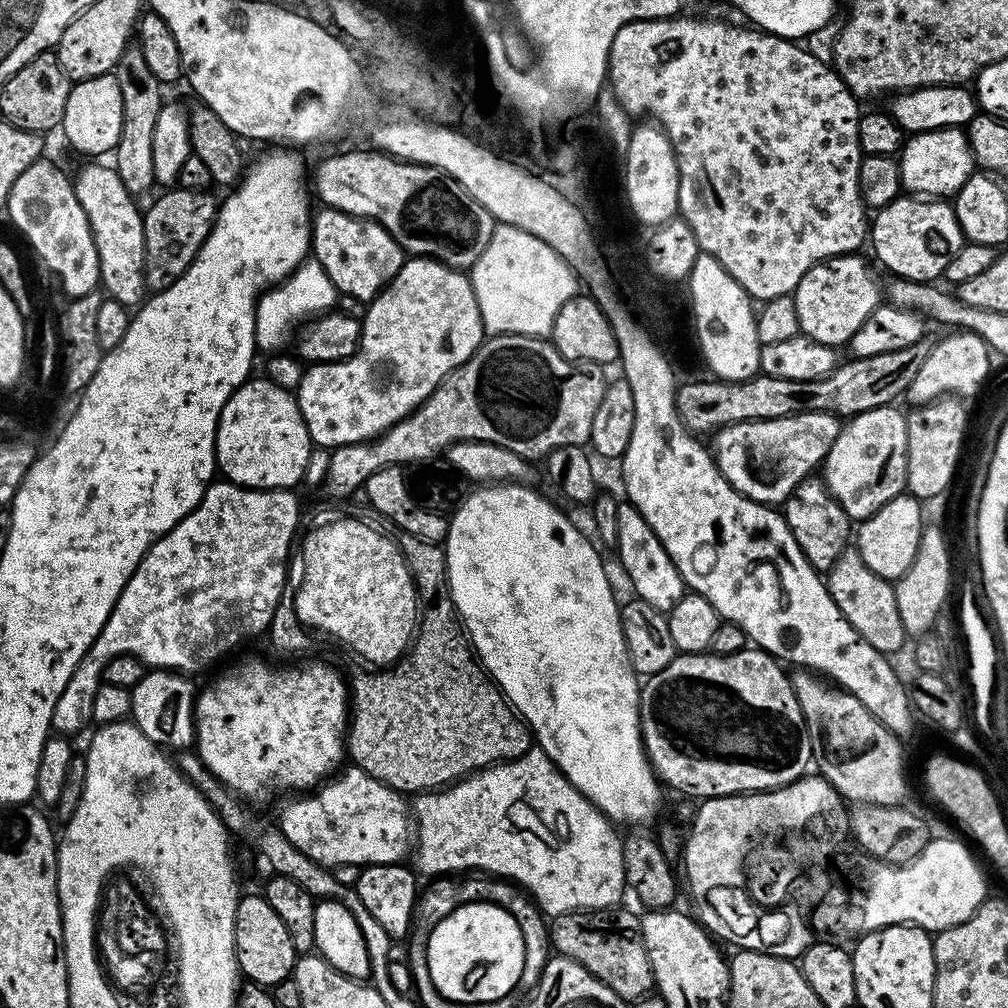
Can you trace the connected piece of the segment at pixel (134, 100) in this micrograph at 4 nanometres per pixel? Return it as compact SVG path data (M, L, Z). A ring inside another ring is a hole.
M138 46L124 49L122 58L116 63L114 75L118 82L118 90L122 90L122 134L114 149L114 167L129 195L140 198L143 192L148 192L152 186L154 187L154 122L158 122L158 114L162 107L162 85L158 78L154 78L154 74L150 74L146 58Z

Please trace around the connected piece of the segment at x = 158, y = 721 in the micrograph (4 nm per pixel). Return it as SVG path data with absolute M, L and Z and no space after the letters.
M167 670L145 671L142 679L130 689L132 694L131 723L136 725L150 742L161 749L193 747L196 739L197 685L192 685L187 675Z

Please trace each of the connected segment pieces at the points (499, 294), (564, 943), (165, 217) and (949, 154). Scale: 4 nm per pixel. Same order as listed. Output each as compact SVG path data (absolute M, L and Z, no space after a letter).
M500 224L497 227L491 242L480 255L480 263L472 265L470 279L472 287L476 289L480 317L485 329L492 334L551 337L558 310L562 310L564 303L578 292L578 278L561 256L534 234L526 234L512 224Z
M624 906L610 908L581 908L575 912L561 912L555 917L556 921L550 924L550 944L559 955L578 962L590 974L594 974L618 998L629 1002L644 999L653 991L654 981L650 958L646 954L646 946L640 929L640 916L637 913L627 912Z
M176 186L162 192L164 193L143 213L144 283L153 293L170 287L196 260L198 250L212 232L218 211L218 200L211 196L211 191L199 192Z
M939 128L933 132L917 132L909 135L899 153L898 163L903 191L920 198L955 197L957 190L968 181L974 171L972 147L968 145L967 135L960 128Z

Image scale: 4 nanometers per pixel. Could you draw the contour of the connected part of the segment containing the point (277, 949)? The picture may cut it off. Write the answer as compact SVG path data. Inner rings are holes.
M263 894L256 896L241 895L236 902L234 914L234 946L236 961L243 979L261 986L271 986L289 979L296 971L298 954L294 950L294 942L290 942L290 933L282 918L266 902Z

